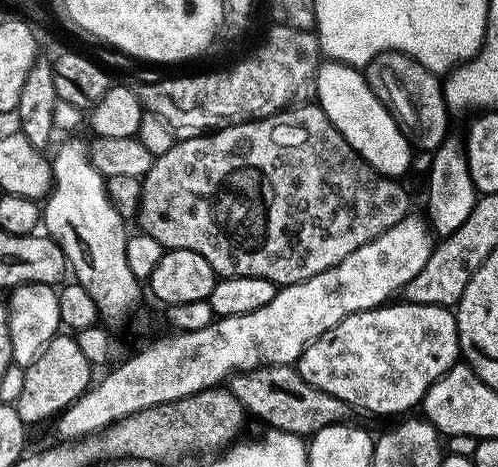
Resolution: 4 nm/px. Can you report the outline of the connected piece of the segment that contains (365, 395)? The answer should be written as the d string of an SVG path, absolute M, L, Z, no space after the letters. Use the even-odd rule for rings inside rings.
M387 303L378 306L377 309L366 309L363 313L353 313L345 317L336 327L324 331L324 335L317 337L302 353L302 358L297 361L296 368L298 374L312 387L327 392L328 395L335 396L336 399L343 400L344 403L349 407L353 407L355 410L358 408L367 409L370 413L402 413L405 409L412 408L413 405L415 408L415 406L421 402L422 398L425 397L431 385L441 379L459 360L458 319L449 308L441 305L416 305L413 303L401 303L402 305L394 304L395 303Z

